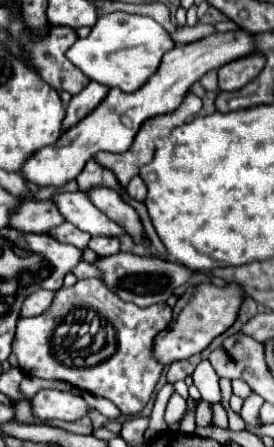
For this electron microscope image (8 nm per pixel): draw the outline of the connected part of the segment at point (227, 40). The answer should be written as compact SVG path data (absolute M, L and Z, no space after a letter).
M227 31L227 33L217 33L211 35L203 41L187 43L187 45L177 45L175 49L167 51L163 55L163 61L155 75L137 91L125 95L125 91L111 89L109 95L103 99L101 105L97 105L85 119L81 119L77 125L73 125L69 131L63 131L57 143L43 147L33 155L33 159L25 161L25 167L21 167L21 175L27 183L35 183L41 187L53 185L53 187L63 187L65 183L73 181L89 161L99 151L113 151L113 153L123 153L131 147L135 133L139 131L141 123L149 117L155 115L165 115L175 111L183 95L191 89L195 81L199 81L209 69L223 67L225 63L245 57L255 49L253 37L249 31Z

